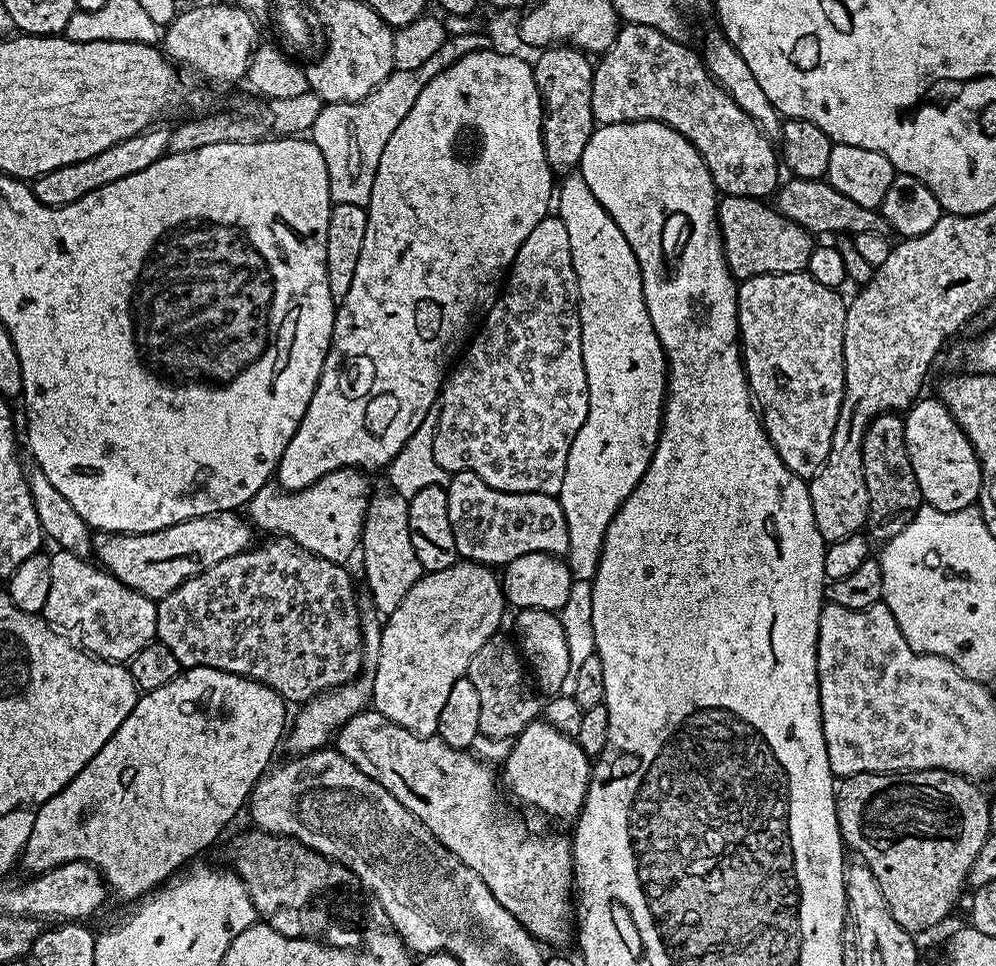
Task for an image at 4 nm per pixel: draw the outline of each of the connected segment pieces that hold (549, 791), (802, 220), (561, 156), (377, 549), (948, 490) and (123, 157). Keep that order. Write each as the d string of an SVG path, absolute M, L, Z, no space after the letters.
M538 718L511 741L510 747L504 760L504 776L502 772L506 788L508 783L509 790L518 799L560 820L580 815L592 777L593 761L573 737L560 733L546 719Z
M788 178L777 187L774 193L774 207L790 222L802 226L809 234L816 232L840 232L836 234L847 234L855 238L858 234L867 232L883 233L886 225L883 216L874 208L862 206L859 202L853 202L834 190L827 179L807 180L806 178Z
M558 43L543 49L532 64L534 82L544 106L544 124L540 127L546 162L553 173L568 174L579 165L582 150L590 142L596 119L590 106L593 61L571 44Z
M381 488L381 492L376 490L371 493L359 551L364 552L364 580L372 595L370 604L377 613L387 614L398 610L402 598L410 594L410 586L414 586L425 571L422 562L418 562L418 554L414 554L414 542L410 542L408 500L392 488Z
M938 398L917 400L907 409L904 429L906 450L910 454L910 466L914 466L914 478L918 478L921 501L927 507L943 512L957 512L973 507L980 498L980 460L946 405Z
M153 126L144 132L134 134L134 138L126 138L110 150L102 150L102 154L94 154L94 158L86 158L82 162L74 162L70 166L62 166L58 170L50 170L37 180L31 181L32 195L51 208L61 208L102 186L110 186L110 182L118 182L118 178L130 178L130 174L138 174L138 170L146 170L161 156L168 152L169 129Z

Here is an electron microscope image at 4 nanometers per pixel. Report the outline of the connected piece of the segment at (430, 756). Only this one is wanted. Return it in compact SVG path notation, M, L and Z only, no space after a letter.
M363 710L350 718L334 736L335 751L352 760L362 774L378 782L410 814L414 814L463 864L470 866L482 882L518 918L518 922L541 945L572 944L574 940L574 877L572 874L572 841L565 836L528 836L524 824L504 805L500 797L498 776L484 760L471 751L455 748L436 736L416 736L410 730L390 722L382 713Z

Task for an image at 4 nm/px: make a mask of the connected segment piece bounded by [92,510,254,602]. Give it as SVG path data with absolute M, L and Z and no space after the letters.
M233 510L230 512L216 512L212 516L199 516L198 518L190 518L186 522L178 522L174 526L166 526L162 530L154 530L153 532L143 532L142 534L134 534L133 532L96 532L92 538L92 550L95 559L104 571L109 572L114 578L118 578L128 588L133 588L136 592L140 592L143 596L150 597L151 600L157 602L164 599L166 594L170 594L178 586L182 586L182 582L186 582L190 578L194 578L199 572L210 570L210 566L214 566L218 562L222 562L222 558L230 558L234 554L244 552L253 543L252 532L254 528L251 523L239 511Z

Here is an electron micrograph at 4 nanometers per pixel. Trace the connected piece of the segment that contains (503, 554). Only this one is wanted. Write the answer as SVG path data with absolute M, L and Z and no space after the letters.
M457 472L447 485L450 506L450 530L454 530L457 557L489 566L507 566L522 554L548 552L567 557L570 534L566 530L566 514L555 496L533 492L494 490L478 474Z

